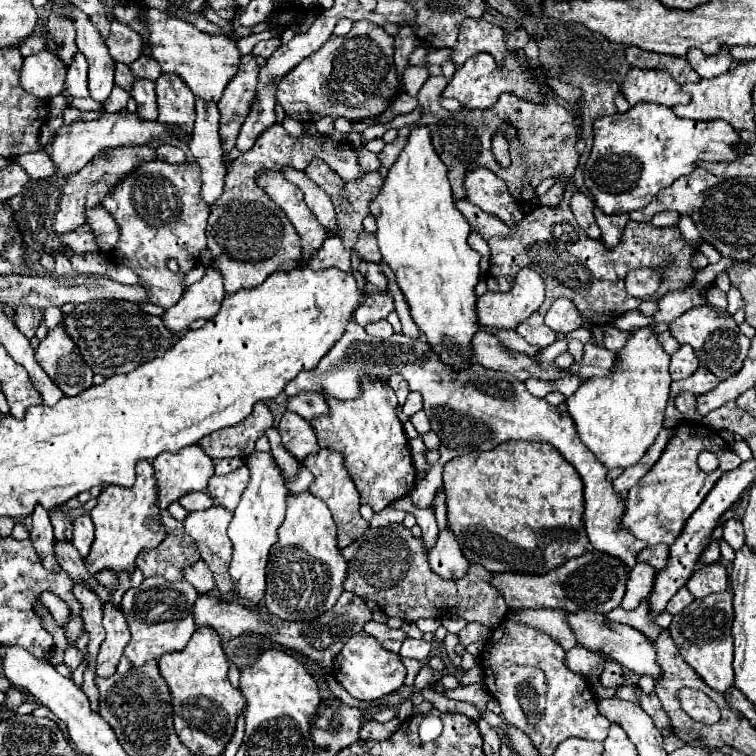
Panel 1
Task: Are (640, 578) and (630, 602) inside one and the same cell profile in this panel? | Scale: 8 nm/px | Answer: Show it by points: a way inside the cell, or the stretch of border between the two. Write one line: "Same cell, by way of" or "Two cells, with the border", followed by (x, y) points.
Same cell, by way of (634, 590)

